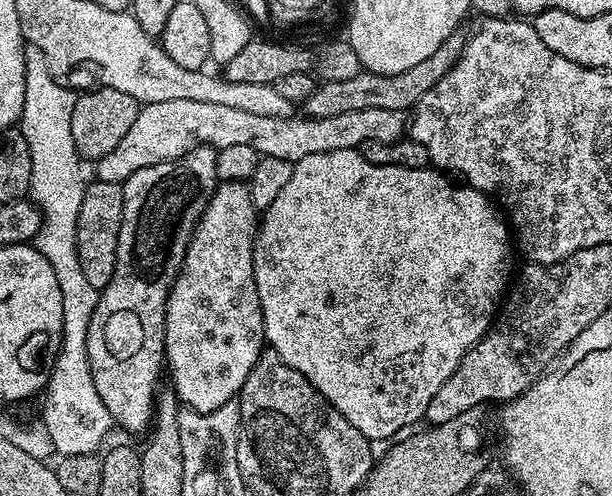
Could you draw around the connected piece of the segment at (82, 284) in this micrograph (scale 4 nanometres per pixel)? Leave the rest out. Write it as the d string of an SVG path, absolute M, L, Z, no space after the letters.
M26 43L24 49L24 109L20 126L24 133L24 141L28 141L28 153L32 153L32 181L30 182L29 198L37 203L42 211L42 224L38 230L36 246L44 257L48 257L48 265L56 269L56 281L60 284L60 297L64 301L64 329L62 344L58 350L54 369L50 372L50 382L44 388L46 408L42 411L41 422L51 438L53 450L59 456L89 455L97 452L98 446L106 439L106 434L112 428L112 420L108 409L104 409L104 401L100 401L100 393L96 393L96 385L92 381L90 362L86 356L86 334L88 321L92 317L92 309L96 309L98 291L92 289L91 283L84 277L84 269L80 269L80 257L76 253L76 221L80 221L80 201L84 201L87 180L82 179L83 160L76 149L76 141L72 141L72 109L76 105L78 95L65 87L65 82L59 81L50 74L48 61L44 61L44 53L36 49L36 45Z

